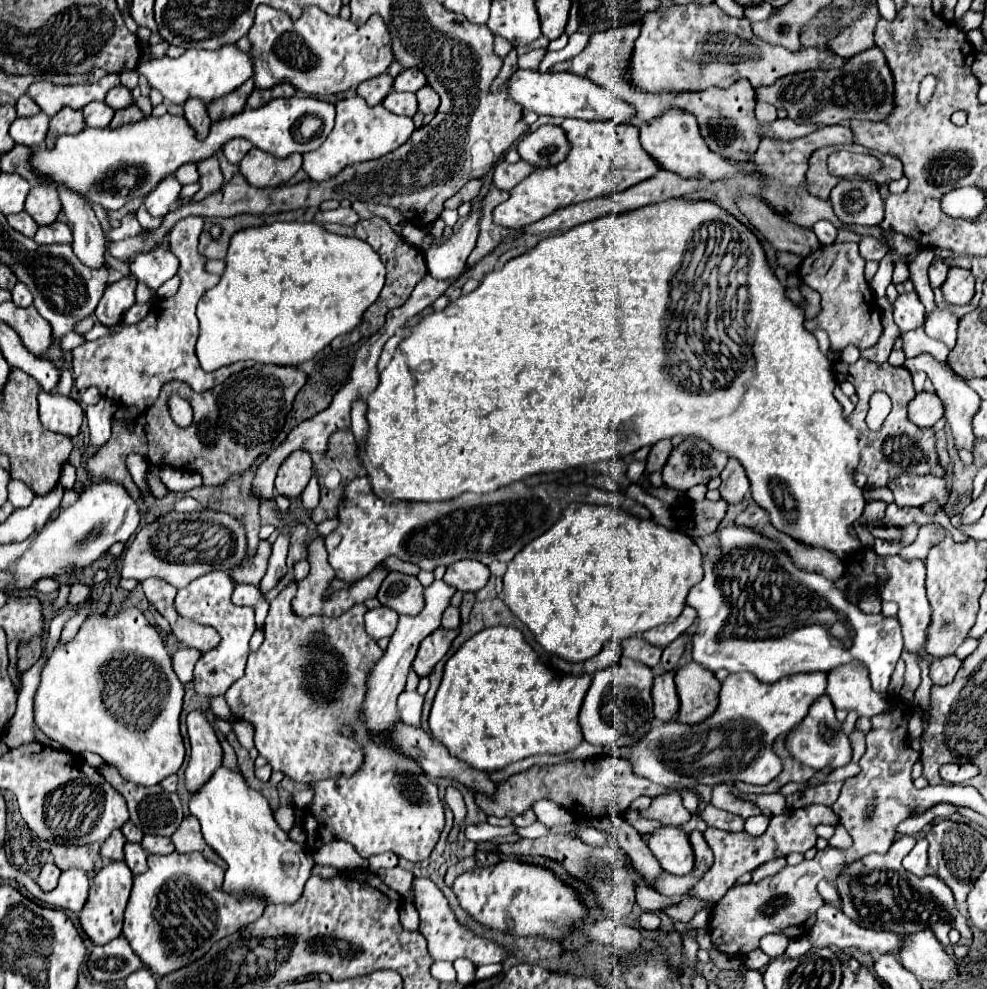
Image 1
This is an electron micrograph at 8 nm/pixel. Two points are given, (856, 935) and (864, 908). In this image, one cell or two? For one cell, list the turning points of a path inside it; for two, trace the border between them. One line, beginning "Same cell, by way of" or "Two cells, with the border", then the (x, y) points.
Two cells, with the border (842, 908), (844, 914), (860, 926), (865, 926), (872, 930), (895, 932), (901, 935)

